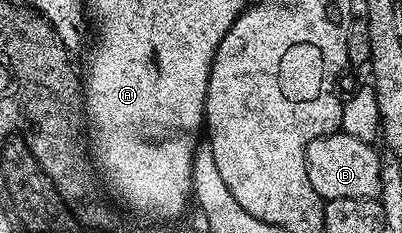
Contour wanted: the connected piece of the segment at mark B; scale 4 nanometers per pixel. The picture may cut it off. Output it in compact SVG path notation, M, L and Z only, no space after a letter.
M340 130L329 136L315 138L315 142L307 146L305 155L307 178L311 178L315 194L324 201L335 198L378 199L381 194L382 157L375 149L373 144L363 142L359 138L351 138L351 134Z

